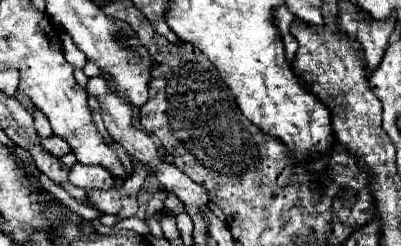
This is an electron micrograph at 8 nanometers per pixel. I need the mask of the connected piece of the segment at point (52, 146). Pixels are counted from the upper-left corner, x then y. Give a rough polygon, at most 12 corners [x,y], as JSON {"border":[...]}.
{"border":[[50,137],[42,139],[42,147],[62,157],[64,153],[70,153],[68,141],[62,137]]}

